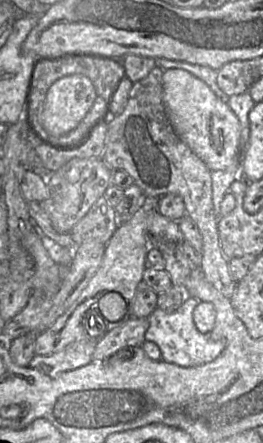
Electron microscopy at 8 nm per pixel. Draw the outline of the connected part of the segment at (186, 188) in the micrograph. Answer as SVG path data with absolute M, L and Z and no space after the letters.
M157 67L144 79L135 82L130 99L124 111L116 116L108 117L106 151L103 160L114 171L125 170L131 174L135 184L141 188L146 197L161 198L168 194L180 195L185 203L186 213L197 225L203 239L201 270L208 282L228 298L232 298L237 287L233 279L229 261L222 253L218 217L214 211L212 199L212 171L202 159L191 149L179 131L168 103L163 86L164 69Z

